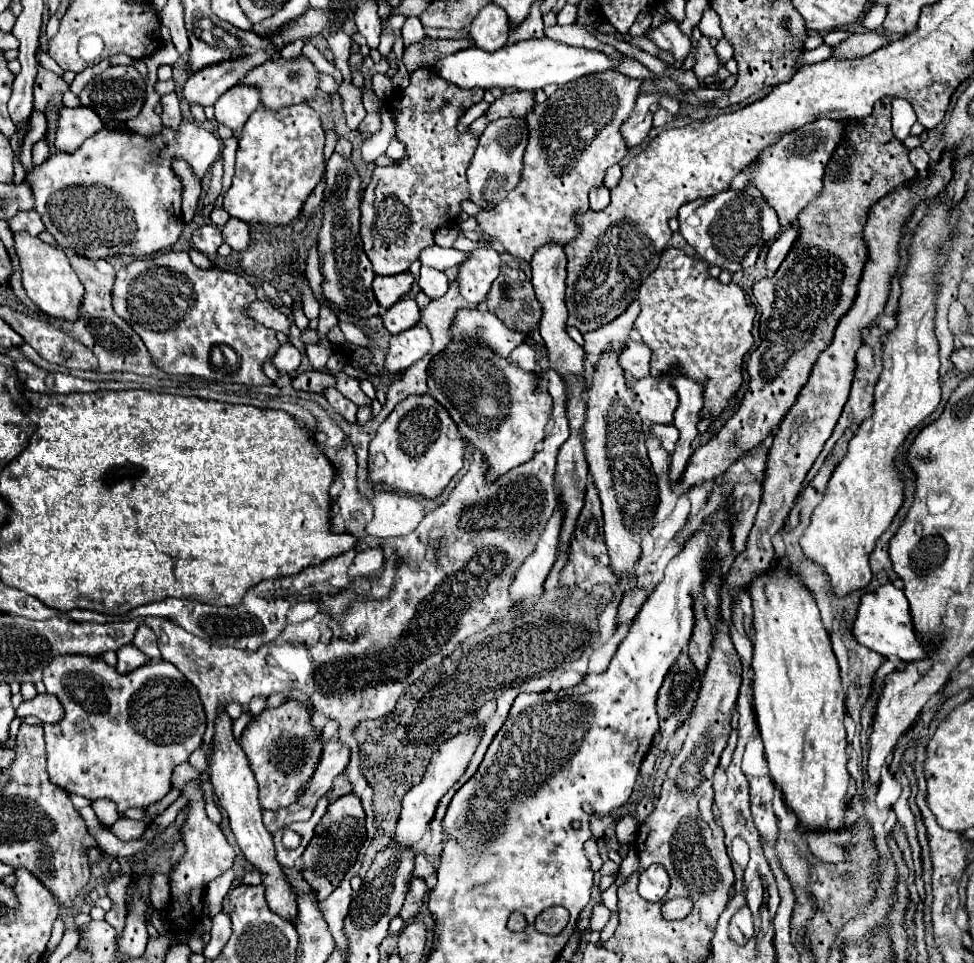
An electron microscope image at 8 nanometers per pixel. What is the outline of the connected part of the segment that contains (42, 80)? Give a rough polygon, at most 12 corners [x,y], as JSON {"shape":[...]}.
{"shape":[[37,62],[35,108],[47,108],[47,102],[57,92],[67,92],[71,84],[47,72]]}

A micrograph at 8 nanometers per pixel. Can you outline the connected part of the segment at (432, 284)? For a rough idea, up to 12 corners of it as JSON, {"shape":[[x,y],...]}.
{"shape":[[421,266],[418,284],[431,300],[447,292],[444,272]]}

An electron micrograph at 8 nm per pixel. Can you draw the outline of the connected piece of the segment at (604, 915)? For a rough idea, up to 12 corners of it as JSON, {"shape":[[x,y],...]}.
{"shape":[[597,904],[591,912],[591,930],[603,930],[609,920],[605,904]]}

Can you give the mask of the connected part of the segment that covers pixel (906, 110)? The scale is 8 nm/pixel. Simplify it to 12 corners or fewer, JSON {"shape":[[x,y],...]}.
{"shape":[[898,100],[898,133],[904,141],[917,117],[907,100]]}

